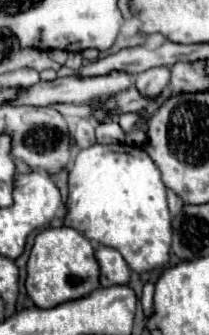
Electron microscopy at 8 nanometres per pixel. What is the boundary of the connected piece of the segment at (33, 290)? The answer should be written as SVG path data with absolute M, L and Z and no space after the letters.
M52 227L40 231L34 239L26 271L26 293L40 309L50 309L58 303L86 297L98 289L100 269L94 259L94 245L80 231L70 227Z

